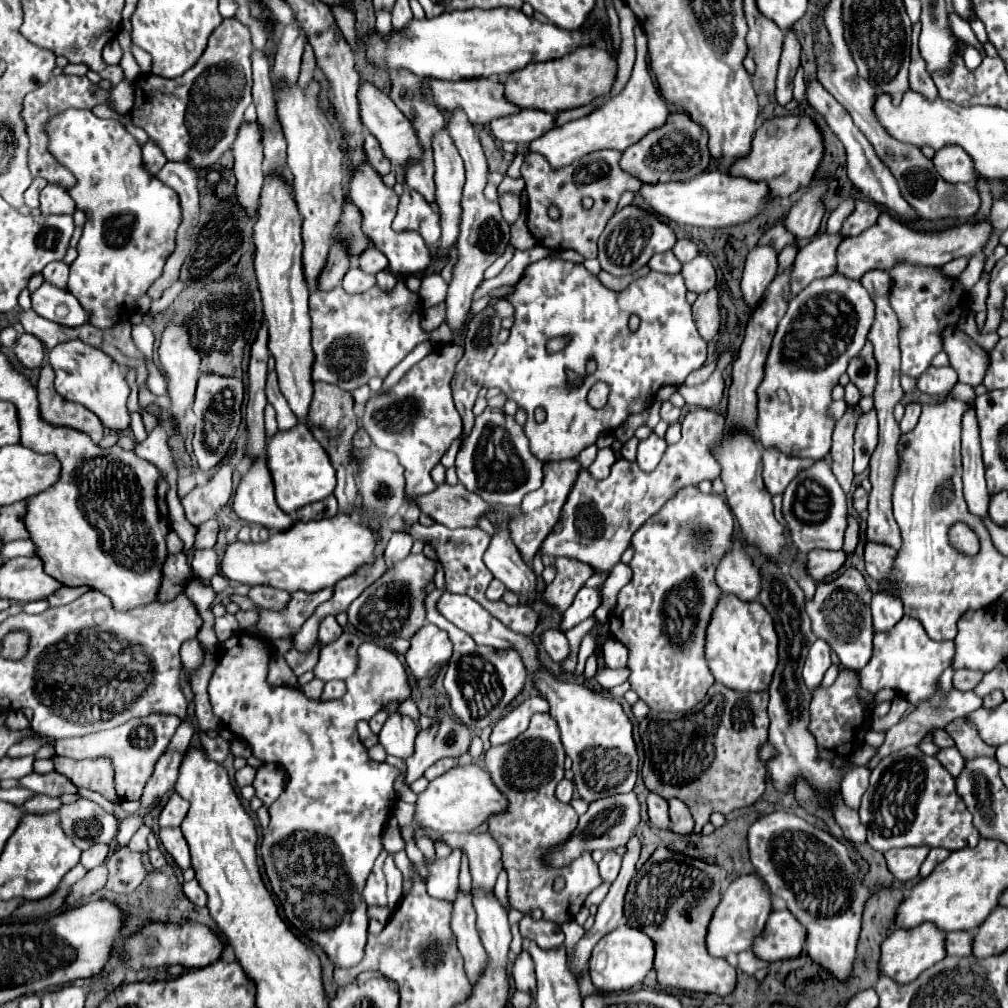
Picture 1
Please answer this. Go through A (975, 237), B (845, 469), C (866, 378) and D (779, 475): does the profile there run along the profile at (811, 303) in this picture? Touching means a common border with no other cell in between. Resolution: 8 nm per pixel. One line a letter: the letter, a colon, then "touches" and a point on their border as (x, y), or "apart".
A: touches (846, 276)
B: touches (831, 438)
C: touches (855, 355)
D: touches (789, 455)

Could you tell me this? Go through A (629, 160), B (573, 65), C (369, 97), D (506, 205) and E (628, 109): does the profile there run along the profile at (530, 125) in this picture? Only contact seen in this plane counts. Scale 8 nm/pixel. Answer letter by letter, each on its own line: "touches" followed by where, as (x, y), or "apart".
A: apart
B: touches (539, 110)
C: apart
D: apart
E: touches (542, 134)

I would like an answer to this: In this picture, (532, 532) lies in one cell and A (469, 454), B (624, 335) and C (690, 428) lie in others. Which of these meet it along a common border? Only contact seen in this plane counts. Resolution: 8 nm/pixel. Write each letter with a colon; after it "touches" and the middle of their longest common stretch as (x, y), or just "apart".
A: touches (535, 489)
B: touches (559, 460)
C: touches (561, 508)

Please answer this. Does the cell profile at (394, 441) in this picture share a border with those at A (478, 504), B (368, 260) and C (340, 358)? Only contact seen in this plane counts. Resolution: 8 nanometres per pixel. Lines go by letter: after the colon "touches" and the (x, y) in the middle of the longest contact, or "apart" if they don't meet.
A: touches (423, 494)
B: apart
C: touches (447, 342)

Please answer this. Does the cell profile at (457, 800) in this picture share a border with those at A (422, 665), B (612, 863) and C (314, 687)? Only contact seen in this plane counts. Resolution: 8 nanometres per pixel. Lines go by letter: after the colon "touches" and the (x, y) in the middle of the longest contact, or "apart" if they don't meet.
A: apart
B: apart
C: apart

